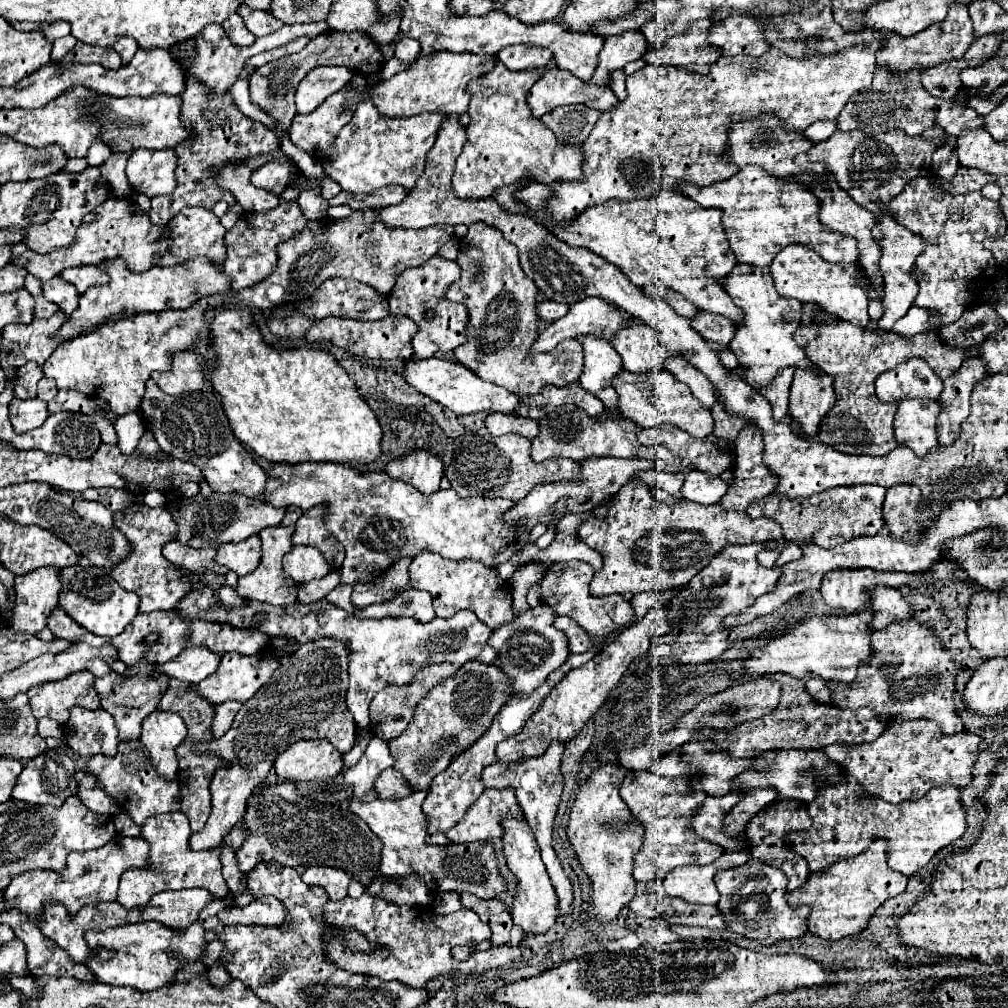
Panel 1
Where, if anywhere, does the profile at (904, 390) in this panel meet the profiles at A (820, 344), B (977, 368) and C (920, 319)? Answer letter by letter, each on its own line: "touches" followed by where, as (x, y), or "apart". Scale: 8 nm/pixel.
A: touches (894, 368)
B: touches (942, 389)
C: apart

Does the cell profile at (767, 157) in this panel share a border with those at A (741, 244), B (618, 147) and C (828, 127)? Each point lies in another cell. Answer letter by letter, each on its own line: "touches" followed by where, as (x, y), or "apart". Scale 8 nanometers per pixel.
A: touches (767, 172)
B: touches (756, 118)
C: touches (806, 138)

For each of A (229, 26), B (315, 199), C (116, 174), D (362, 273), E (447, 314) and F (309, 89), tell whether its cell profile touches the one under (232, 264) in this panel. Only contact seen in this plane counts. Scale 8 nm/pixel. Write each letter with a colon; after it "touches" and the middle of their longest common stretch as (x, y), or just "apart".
A: apart
B: touches (301, 210)
C: apart
D: touches (276, 260)
E: apart
F: apart

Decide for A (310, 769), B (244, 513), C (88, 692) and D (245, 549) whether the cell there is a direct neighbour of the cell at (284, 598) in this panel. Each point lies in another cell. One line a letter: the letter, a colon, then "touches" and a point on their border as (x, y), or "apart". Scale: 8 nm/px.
A: apart
B: touches (267, 526)
C: apart
D: touches (259, 558)

